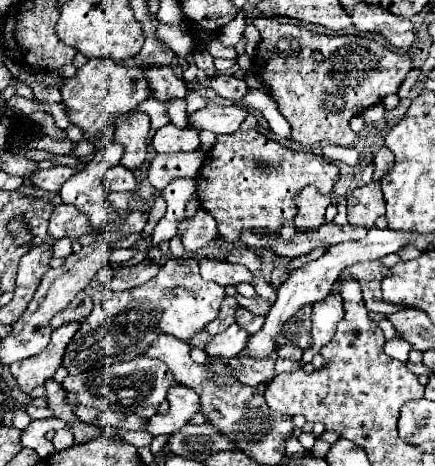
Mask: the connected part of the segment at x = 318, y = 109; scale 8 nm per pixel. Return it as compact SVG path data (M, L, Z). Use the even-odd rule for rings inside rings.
M255 18L253 24L261 32L261 44L253 60L253 70L269 88L271 98L277 102L281 114L291 124L291 140L299 142L301 146L313 146L317 142L351 146L355 132L349 130L349 120L369 106L379 104L385 96L397 94L407 72L413 68L413 58L409 54L397 54L385 44L365 36L313 34L301 24L281 24L275 18Z

